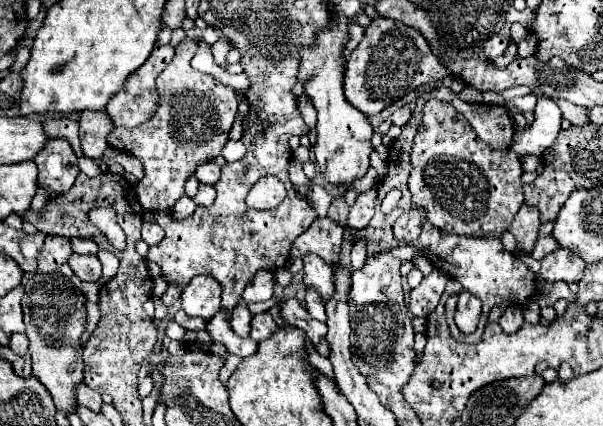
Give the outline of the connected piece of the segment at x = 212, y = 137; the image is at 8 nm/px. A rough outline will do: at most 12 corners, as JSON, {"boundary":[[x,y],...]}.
{"boundary":[[178,43],[154,117],[108,145],[142,161],[136,197],[166,211],[222,153],[236,91]]}

